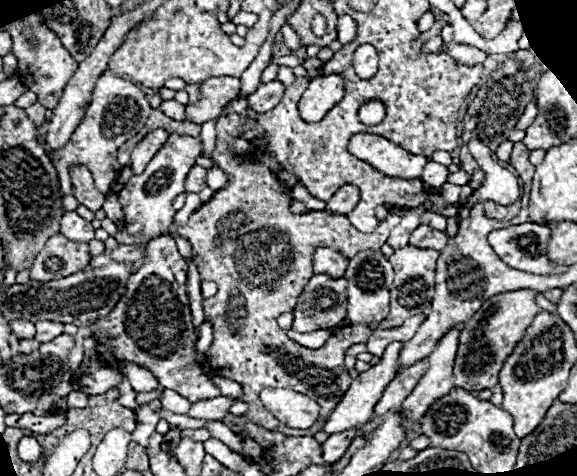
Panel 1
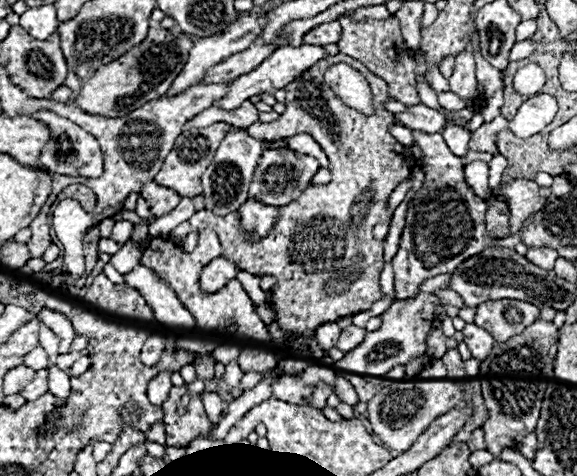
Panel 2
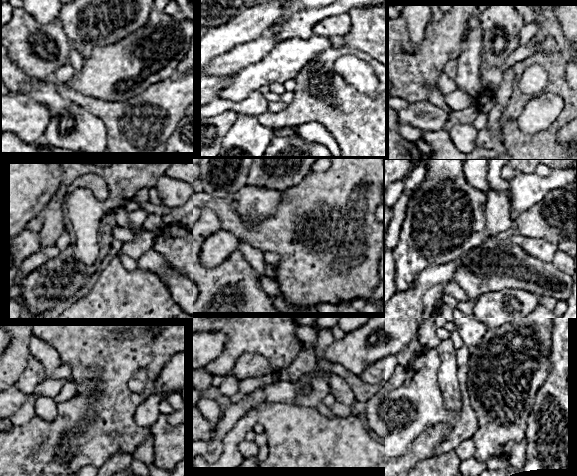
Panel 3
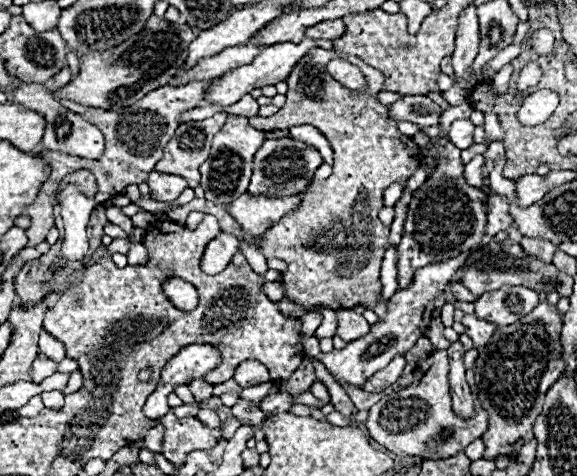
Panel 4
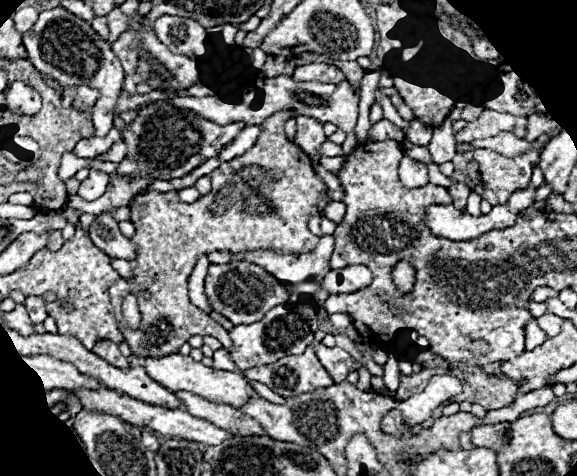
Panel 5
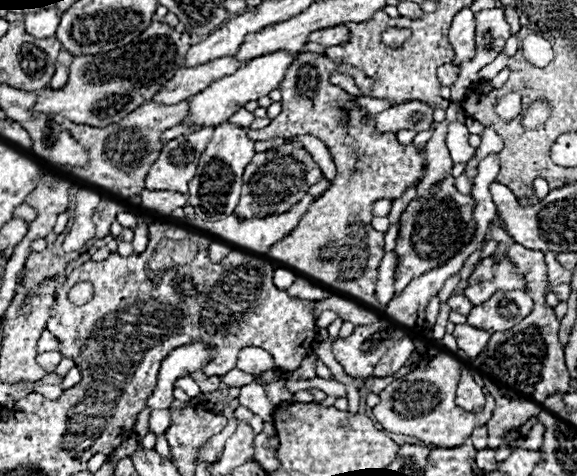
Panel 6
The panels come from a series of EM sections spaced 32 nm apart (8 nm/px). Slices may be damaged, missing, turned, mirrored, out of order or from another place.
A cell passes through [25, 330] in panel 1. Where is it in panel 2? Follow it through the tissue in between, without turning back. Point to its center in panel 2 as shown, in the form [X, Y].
[565, 270]

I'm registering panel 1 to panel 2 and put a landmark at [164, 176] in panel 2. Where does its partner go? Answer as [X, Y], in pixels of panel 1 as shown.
[430, 258]

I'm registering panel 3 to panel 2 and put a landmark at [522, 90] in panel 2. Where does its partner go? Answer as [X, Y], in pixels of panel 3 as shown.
[527, 88]

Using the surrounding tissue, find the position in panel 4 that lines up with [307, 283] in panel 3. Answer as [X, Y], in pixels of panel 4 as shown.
[309, 288]

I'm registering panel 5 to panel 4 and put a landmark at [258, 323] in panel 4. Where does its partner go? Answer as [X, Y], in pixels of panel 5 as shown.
[371, 201]

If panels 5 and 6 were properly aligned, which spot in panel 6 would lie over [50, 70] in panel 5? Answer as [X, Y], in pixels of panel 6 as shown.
[572, 191]

